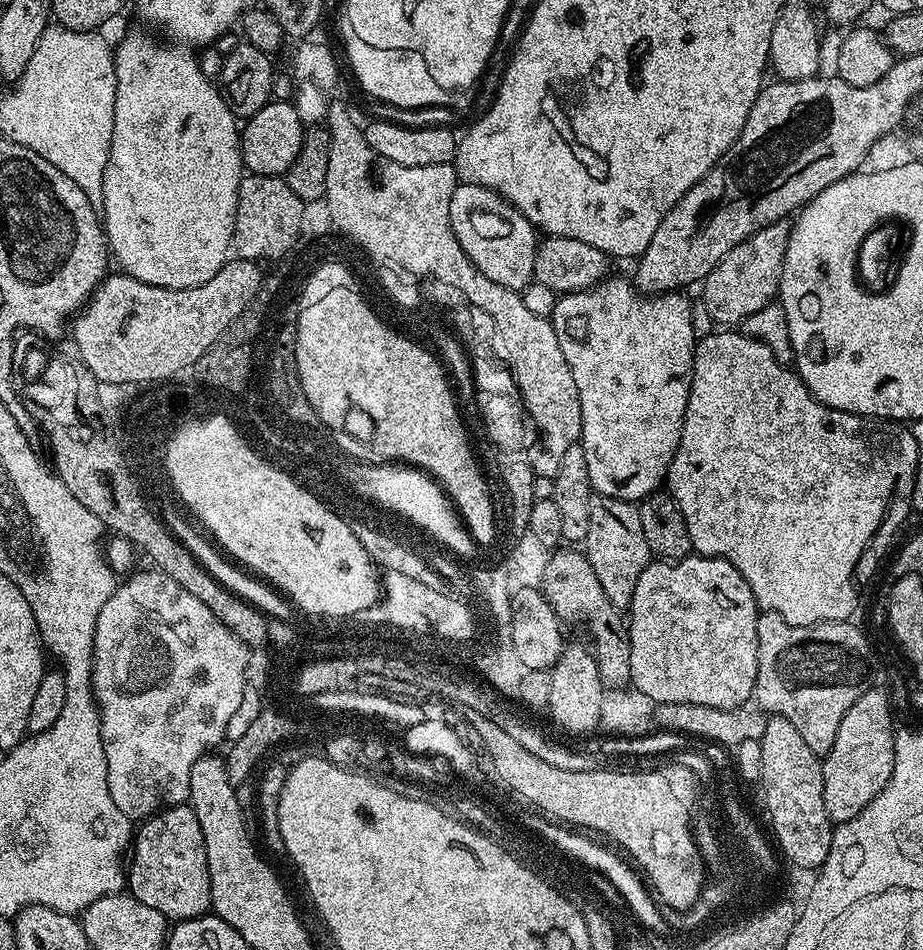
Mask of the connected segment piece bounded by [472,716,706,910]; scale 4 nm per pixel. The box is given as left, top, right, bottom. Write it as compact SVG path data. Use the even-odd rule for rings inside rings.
M472 716L472 720L476 720L476 728L484 732L484 740L492 744L492 756L496 756L496 764L500 764L500 772L504 772L504 780L508 780L508 786L512 784L512 791L528 796L541 804L541 807L563 816L565 825L575 826L589 833L601 832L614 843L621 844L636 859L635 867L642 873L643 879L650 885L661 905L669 904L672 908L687 910L695 903L706 885L704 860L700 856L700 848L688 840L688 831L684 828L684 812L680 812L680 804L672 800L672 792L668 792L668 784L664 784L660 776L616 776L604 773L589 775L557 771L557 767L542 762L537 755L530 754L525 747L514 742L505 731L493 728L488 721L481 720L480 716Z

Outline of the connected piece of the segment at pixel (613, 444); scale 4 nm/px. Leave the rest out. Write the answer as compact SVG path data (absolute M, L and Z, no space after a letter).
M615 274L598 281L592 288L581 292L566 292L557 299L550 319L554 326L554 334L558 334L558 346L562 346L562 354L566 358L566 363L570 365L570 374L574 374L574 386L578 386L578 398L582 402L582 430L578 442L586 454L590 482L593 489L601 496L639 502L645 496L651 496L668 479L668 467L678 450L678 442L682 438L686 402L690 398L692 385L692 363L697 342L692 325L692 305L693 301L687 300L679 291L662 292L658 296L650 296L637 290L631 279L623 280Z

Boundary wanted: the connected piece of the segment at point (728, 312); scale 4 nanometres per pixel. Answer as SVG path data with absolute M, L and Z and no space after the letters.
M788 220L774 222L758 230L750 238L738 242L738 246L734 246L734 250L723 256L714 270L710 270L710 274L702 282L702 302L706 310L710 310L712 321L720 326L743 325L744 320L754 314L754 310L762 310L762 306L777 299L791 233L792 226Z

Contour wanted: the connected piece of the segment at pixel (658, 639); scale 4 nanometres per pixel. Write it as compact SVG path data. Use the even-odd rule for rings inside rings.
M690 555L681 560L662 560L648 564L642 570L642 578L638 578L638 586L634 586L634 598L626 609L626 623L630 640L630 680L635 691L646 694L656 704L677 704L690 702L698 706L714 706L715 708L743 708L753 699L758 674L758 609L756 599L742 574L729 560L717 556Z

